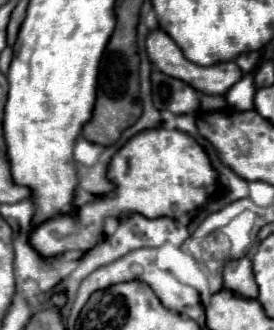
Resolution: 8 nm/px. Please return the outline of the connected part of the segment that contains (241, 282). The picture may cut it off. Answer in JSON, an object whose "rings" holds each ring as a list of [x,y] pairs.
{"rings":[[[250,258],[230,260],[224,266],[224,288],[244,298],[258,298],[258,284],[252,274]]]}

